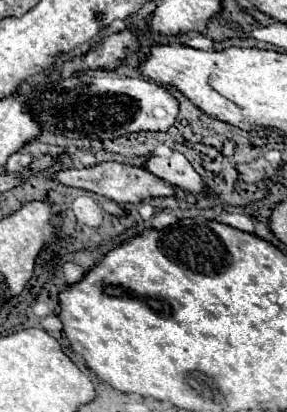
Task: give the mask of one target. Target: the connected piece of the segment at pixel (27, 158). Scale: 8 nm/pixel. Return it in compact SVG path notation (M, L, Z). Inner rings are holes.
M23 151L13 153L5 163L5 171L23 171L23 167L27 167L27 163L31 163L31 155L27 155Z

